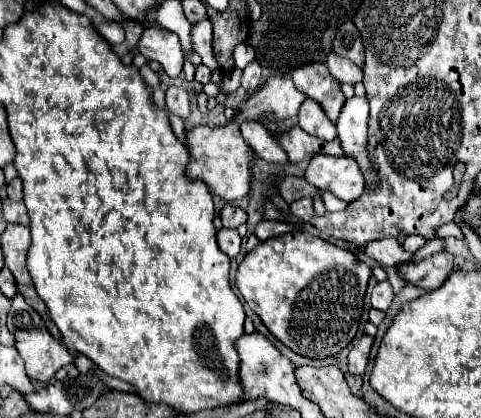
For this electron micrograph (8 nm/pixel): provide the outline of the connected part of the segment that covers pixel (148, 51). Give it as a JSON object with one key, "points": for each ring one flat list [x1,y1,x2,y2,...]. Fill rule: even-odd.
{"points":[[149,28,139,40,139,50,149,60,159,62,165,74,171,78,177,78,183,72,183,52,177,34,169,30]]}

